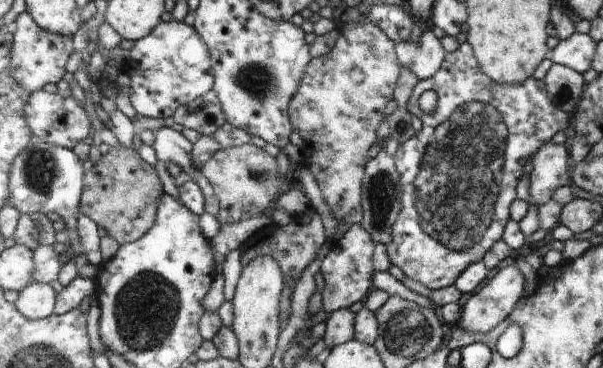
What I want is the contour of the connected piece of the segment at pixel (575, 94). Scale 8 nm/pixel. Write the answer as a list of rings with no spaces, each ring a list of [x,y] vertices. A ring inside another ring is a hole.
[[[550,65],[546,75],[542,77],[542,89],[548,93],[552,105],[564,113],[572,113],[582,101],[582,75],[564,65]]]

